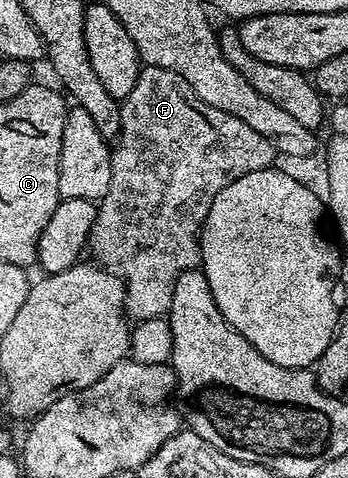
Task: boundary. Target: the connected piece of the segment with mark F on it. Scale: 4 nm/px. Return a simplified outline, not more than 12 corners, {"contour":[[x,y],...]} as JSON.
{"contour":[[142,67],[87,245],[134,321],[201,262],[263,134]]}

